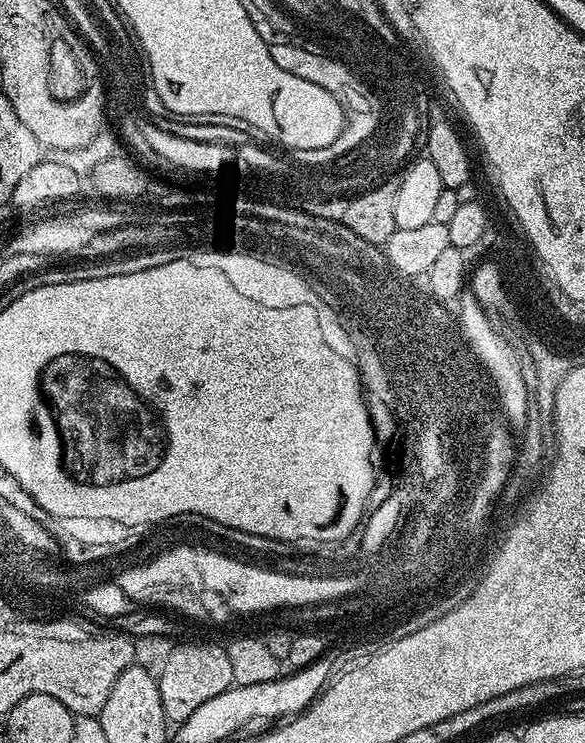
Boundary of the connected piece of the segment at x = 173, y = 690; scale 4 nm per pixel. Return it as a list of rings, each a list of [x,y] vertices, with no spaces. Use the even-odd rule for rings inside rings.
[[[180,644],[173,647],[166,662],[158,669],[162,710],[169,725],[177,726],[190,717],[198,706],[222,694],[234,684],[227,647],[216,644]]]

